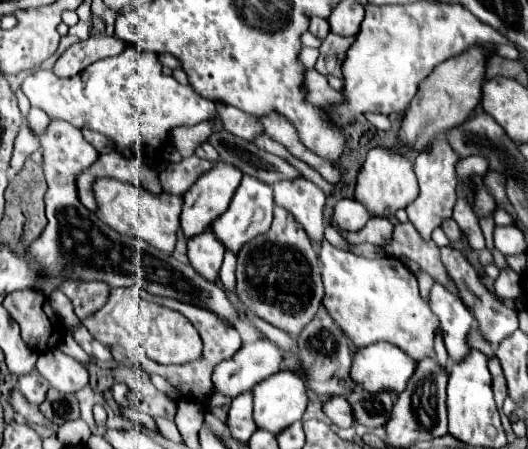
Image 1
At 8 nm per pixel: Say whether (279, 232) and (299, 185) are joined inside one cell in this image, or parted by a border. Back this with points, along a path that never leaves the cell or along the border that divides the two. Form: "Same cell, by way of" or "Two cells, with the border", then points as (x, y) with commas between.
Two cells, with the border (276, 205), (282, 206), (293, 214), (310, 239)

